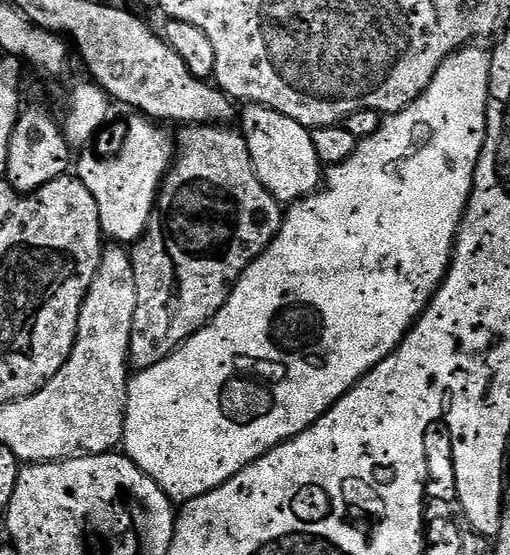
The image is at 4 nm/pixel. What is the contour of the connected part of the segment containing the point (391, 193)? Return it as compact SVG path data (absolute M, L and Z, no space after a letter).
M480 45L463 46L443 60L431 84L427 84L424 92L410 106L397 114L382 117L381 127L371 132L371 136L360 139L355 152L351 152L347 160L324 171L320 188L284 211L273 243L241 273L241 279L234 284L223 308L219 308L217 315L202 330L171 352L167 360L159 360L159 364L151 364L151 368L136 371L130 377L125 401L124 453L144 474L151 476L151 480L155 480L155 484L159 484L174 503L184 504L219 488L231 480L231 476L262 458L268 450L274 450L281 442L302 434L311 424L318 422L362 376L375 368L375 364L395 352L406 332L416 324L417 317L429 306L453 261L453 243L457 240L457 229L461 226L461 218L473 191L473 173L485 143L491 54L488 49L480 50L477 46Z

